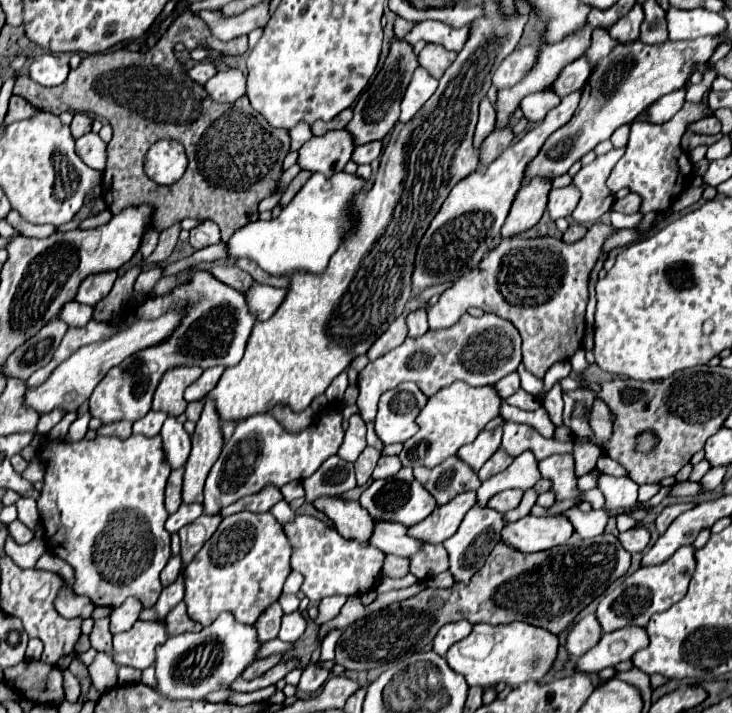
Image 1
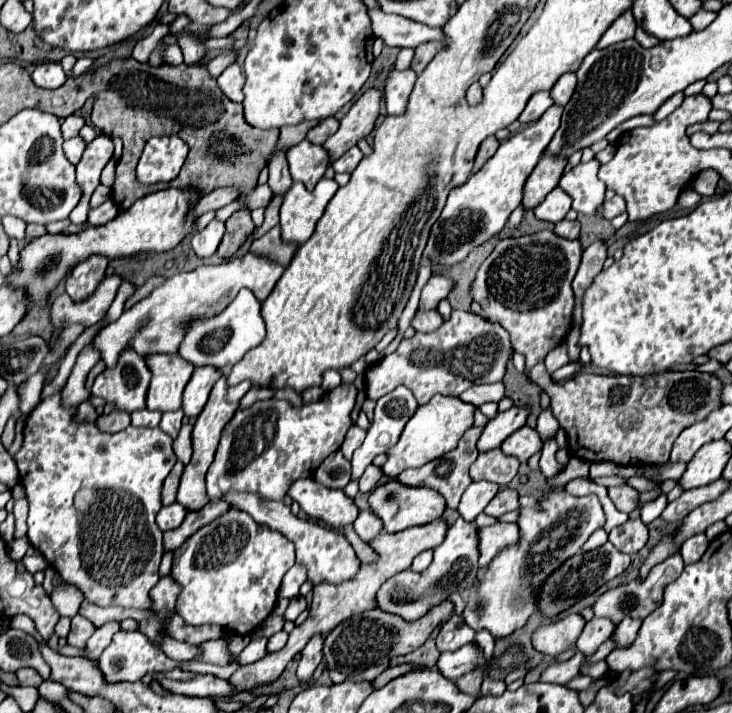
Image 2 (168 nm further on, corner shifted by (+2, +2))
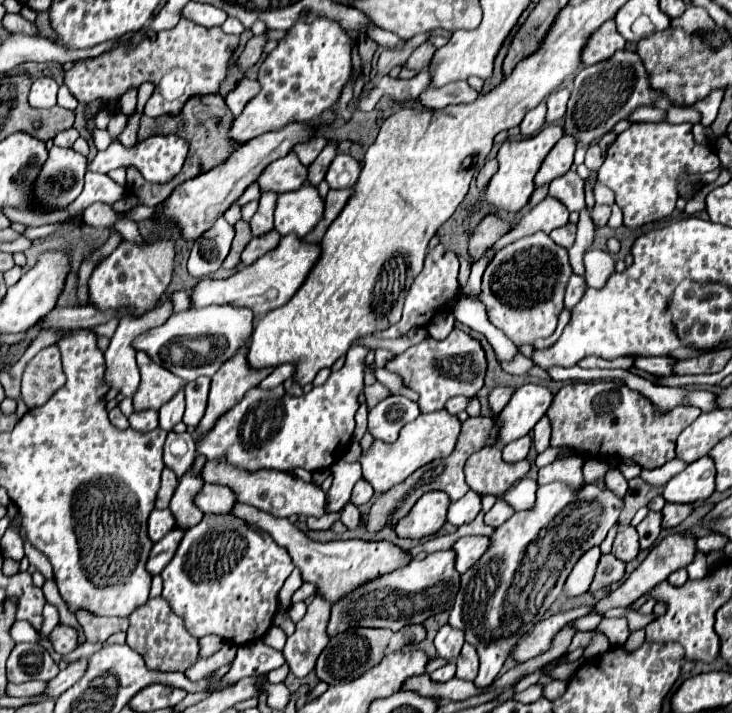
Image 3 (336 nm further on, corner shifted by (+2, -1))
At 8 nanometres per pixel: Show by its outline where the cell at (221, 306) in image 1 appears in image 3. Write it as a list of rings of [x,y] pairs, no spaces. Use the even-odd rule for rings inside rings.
[[[168,300],[161,307],[148,311],[148,313],[142,315],[142,317],[122,317],[122,319],[120,319],[118,329],[114,331],[114,335],[112,335],[112,339],[110,339],[110,345],[108,345],[108,349],[104,351],[104,358],[106,363],[106,381],[108,381],[114,389],[120,389],[120,393],[122,393],[124,397],[130,397],[130,395],[136,391],[138,383],[140,383],[140,373],[138,373],[138,365],[136,365],[136,351],[130,347],[132,339],[138,337],[138,335],[144,333],[146,330],[163,325],[172,313],[172,302]]]

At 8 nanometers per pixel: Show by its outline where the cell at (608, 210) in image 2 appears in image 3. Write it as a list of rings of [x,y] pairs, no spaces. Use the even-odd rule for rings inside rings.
[[[596,205],[590,213],[592,221],[596,227],[604,227],[608,223],[608,217],[610,217],[610,207],[608,205]]]

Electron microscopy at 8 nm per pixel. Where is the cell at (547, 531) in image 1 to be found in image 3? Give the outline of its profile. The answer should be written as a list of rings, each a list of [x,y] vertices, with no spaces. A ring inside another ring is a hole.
[[[462,537],[450,549],[456,553],[456,571],[466,573],[488,549],[488,537]]]

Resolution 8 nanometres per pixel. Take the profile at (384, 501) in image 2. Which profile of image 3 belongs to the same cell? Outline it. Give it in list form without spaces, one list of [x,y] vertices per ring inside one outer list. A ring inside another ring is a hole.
[[[430,491],[418,499],[412,511],[398,523],[398,537],[422,539],[434,535],[446,521],[446,509],[450,505],[450,497],[442,491]]]

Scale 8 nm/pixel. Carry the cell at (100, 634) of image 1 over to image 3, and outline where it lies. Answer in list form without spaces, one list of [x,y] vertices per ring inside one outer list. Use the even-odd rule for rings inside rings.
[[[58,623],[52,629],[52,633],[48,635],[48,639],[50,639],[54,651],[60,653],[60,655],[68,655],[70,651],[76,649],[76,631],[72,627],[62,625],[62,623]]]

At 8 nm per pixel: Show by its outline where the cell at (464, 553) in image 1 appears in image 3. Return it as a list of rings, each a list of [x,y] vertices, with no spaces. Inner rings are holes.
[[[454,551],[430,553],[424,561],[412,559],[410,563],[366,581],[358,589],[344,595],[332,607],[328,621],[328,637],[334,637],[348,627],[374,627],[400,631],[406,625],[424,623],[428,617],[450,609],[460,587],[460,573],[454,569]]]

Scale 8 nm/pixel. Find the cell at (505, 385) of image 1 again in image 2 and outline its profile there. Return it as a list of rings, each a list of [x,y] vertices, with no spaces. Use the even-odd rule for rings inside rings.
[[[504,382],[480,384],[480,386],[474,386],[474,388],[468,388],[466,392],[460,394],[462,400],[466,400],[474,406],[480,406],[484,402],[500,402],[502,396],[504,396]]]

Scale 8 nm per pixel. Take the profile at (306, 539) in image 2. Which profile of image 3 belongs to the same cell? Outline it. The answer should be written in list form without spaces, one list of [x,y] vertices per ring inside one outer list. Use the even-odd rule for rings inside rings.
[[[206,483],[202,485],[202,491],[198,491],[198,495],[194,497],[194,503],[202,513],[230,513],[236,497],[228,487]]]

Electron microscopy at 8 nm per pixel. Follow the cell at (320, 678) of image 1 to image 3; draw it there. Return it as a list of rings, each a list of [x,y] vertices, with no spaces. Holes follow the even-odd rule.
[[[316,595],[308,603],[306,615],[296,623],[294,635],[290,635],[286,641],[284,657],[290,671],[298,679],[306,677],[314,669],[318,655],[328,645],[326,625],[330,619],[330,607],[332,607],[330,601]]]

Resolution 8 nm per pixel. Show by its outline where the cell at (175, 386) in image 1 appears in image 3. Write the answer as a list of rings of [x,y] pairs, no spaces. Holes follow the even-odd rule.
[[[136,353],[138,369],[140,369],[140,385],[138,391],[134,391],[134,411],[144,409],[160,409],[164,403],[168,403],[178,389],[184,387],[184,381],[166,371],[164,367],[150,363],[150,357],[146,353]]]

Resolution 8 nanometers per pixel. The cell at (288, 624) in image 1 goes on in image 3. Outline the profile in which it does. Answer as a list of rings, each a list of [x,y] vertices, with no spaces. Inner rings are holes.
[[[262,641],[246,643],[238,647],[236,659],[232,661],[230,671],[224,675],[226,681],[240,681],[244,677],[256,677],[256,675],[268,675],[270,671],[284,665],[282,651],[276,651]]]

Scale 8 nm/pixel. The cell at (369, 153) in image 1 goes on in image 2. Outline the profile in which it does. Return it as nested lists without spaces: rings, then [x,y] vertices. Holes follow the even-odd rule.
[[[354,146],[354,148],[350,148],[348,152],[344,152],[344,154],[334,162],[336,172],[352,172],[352,170],[360,164],[360,160],[362,160],[362,152],[360,152],[358,146]]]

